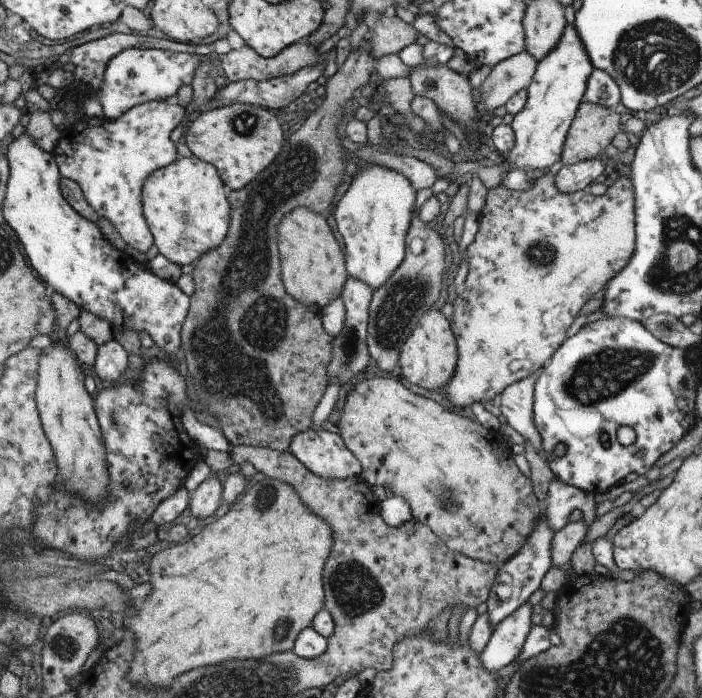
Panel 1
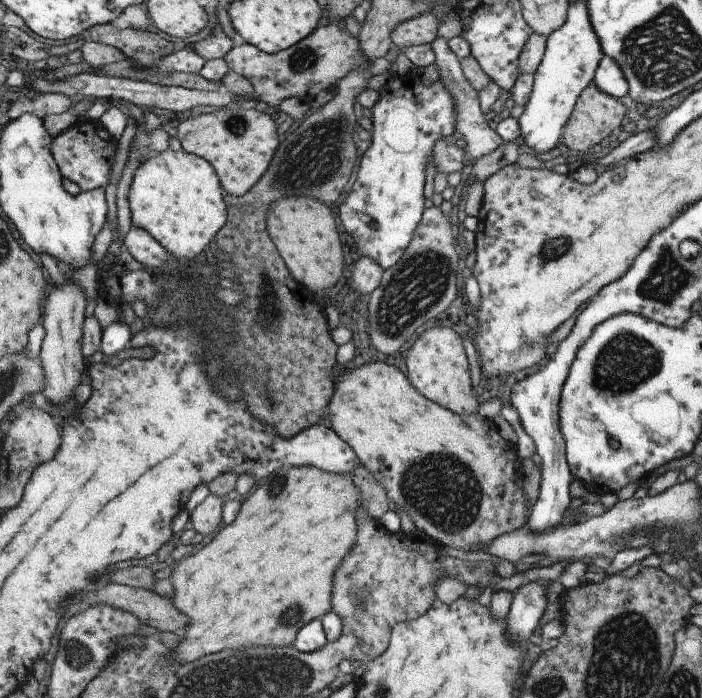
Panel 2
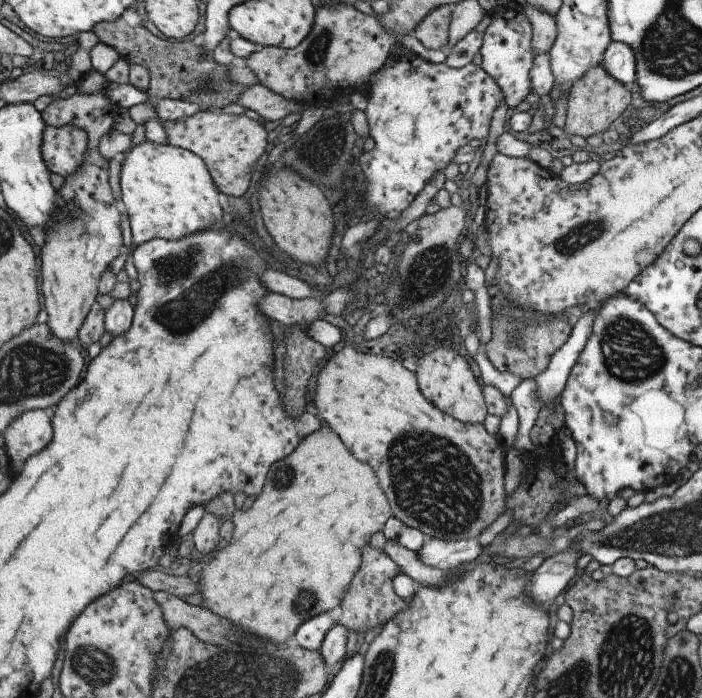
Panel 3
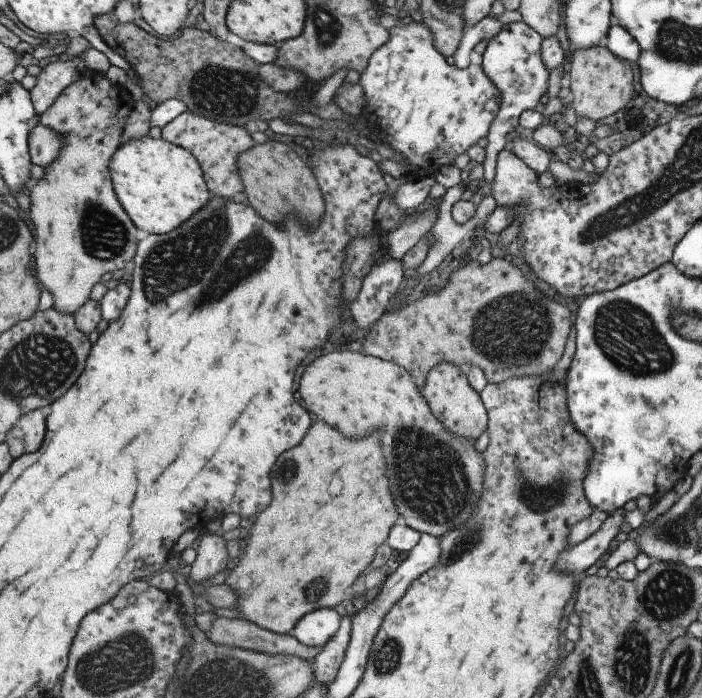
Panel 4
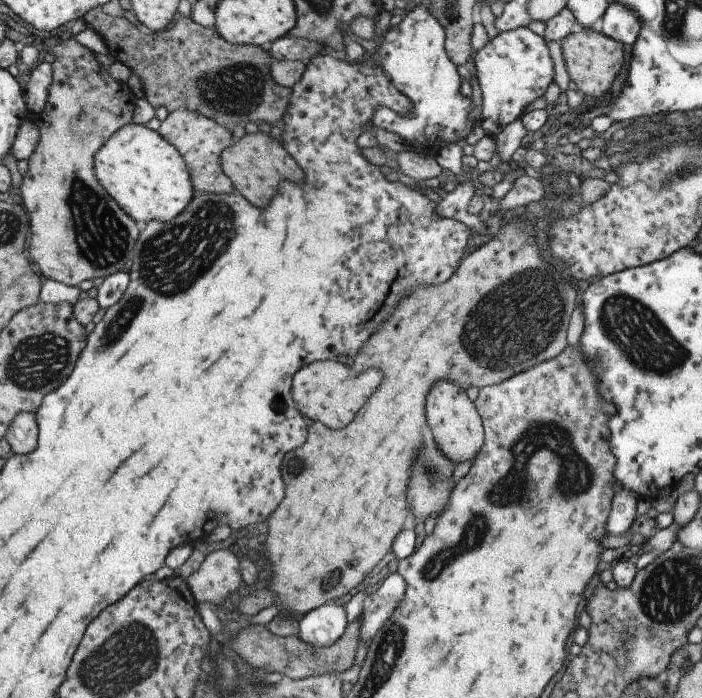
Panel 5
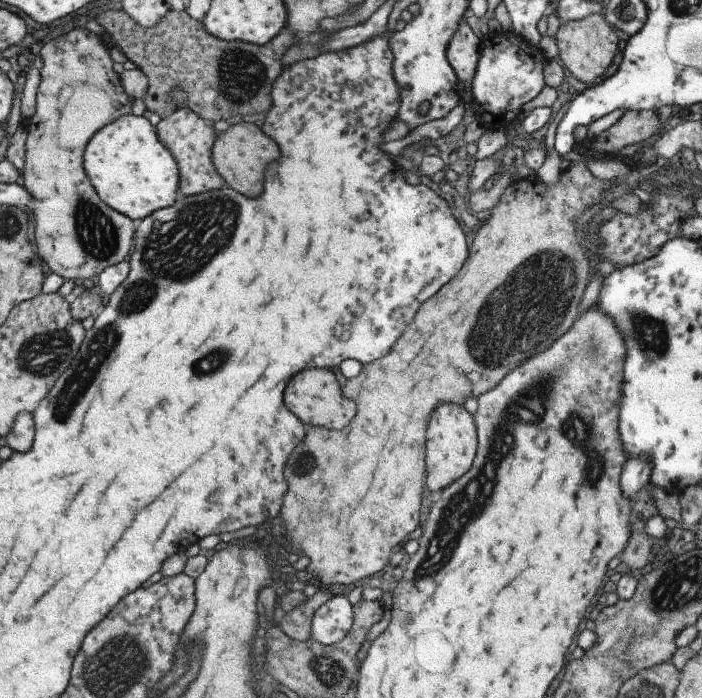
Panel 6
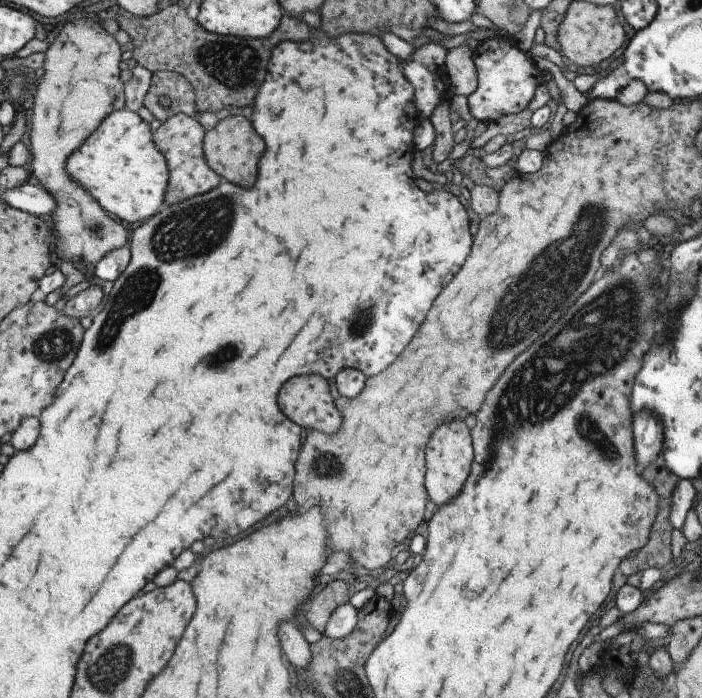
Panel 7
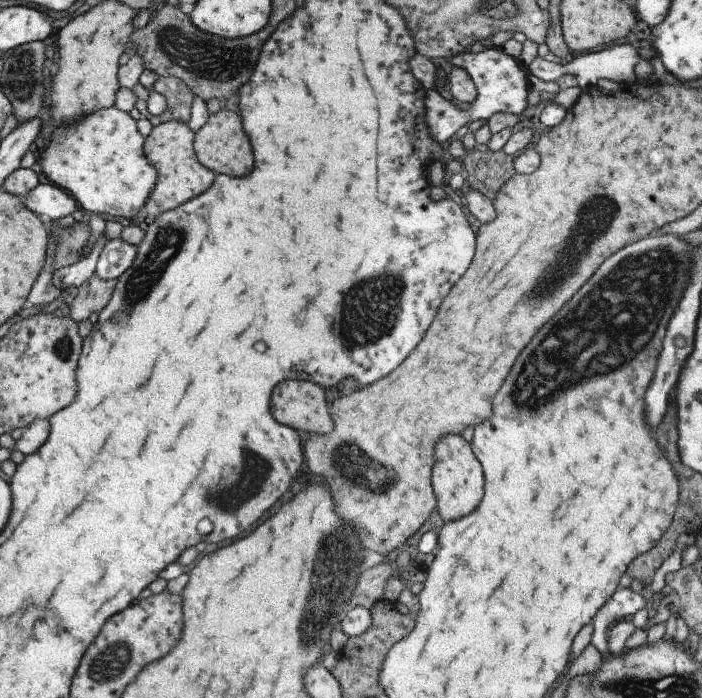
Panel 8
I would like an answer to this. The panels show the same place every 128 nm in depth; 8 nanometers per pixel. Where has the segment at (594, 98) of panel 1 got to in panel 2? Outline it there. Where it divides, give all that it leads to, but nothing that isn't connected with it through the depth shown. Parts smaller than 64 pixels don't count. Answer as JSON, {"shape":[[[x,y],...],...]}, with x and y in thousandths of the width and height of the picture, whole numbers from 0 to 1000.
{"shape":[[[868,79],[856,82],[842,119],[869,139],[882,140],[895,132],[895,120],[885,96]]]}

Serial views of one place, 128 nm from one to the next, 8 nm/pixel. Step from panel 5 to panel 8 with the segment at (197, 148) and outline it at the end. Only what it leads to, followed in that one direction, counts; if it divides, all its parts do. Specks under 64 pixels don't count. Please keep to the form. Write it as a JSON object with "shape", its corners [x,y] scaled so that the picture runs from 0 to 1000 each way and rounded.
{"shape":[[[238,173],[219,181],[205,198],[205,222],[222,246],[222,262],[212,277],[202,304],[211,314],[283,281],[303,261],[303,246],[295,244],[279,226],[275,215],[276,189],[266,178]]]}

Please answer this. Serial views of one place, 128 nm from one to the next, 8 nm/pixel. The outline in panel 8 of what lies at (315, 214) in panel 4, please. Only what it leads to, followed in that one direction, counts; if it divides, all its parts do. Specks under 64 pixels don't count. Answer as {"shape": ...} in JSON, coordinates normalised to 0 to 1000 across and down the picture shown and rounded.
{"shape":[[[318,152],[306,162],[298,162],[292,176],[276,189],[275,215],[278,226],[298,244],[323,252],[349,252],[358,246],[360,226],[355,203],[343,186],[340,166]]]}

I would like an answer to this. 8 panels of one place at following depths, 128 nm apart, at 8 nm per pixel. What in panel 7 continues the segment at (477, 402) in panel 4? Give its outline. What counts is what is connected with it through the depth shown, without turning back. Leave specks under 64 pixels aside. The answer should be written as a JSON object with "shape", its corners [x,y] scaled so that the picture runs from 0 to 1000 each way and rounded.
{"shape":[[[637,605],[617,616],[605,639],[605,702],[620,725],[631,725],[657,705],[674,659],[670,616],[660,605]]]}

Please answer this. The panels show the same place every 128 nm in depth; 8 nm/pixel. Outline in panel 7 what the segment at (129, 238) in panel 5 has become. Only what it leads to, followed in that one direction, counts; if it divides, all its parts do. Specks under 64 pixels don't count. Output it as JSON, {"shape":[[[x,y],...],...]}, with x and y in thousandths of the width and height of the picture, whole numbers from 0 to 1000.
{"shape":[[[131,24],[95,32],[87,40],[87,46],[81,49],[77,60],[63,74],[60,93],[63,102],[48,132],[44,178],[41,178],[44,185],[38,186],[36,198],[43,212],[43,251],[53,256],[53,264],[58,265],[74,281],[80,292],[80,299],[71,309],[78,315],[78,330],[85,342],[77,352],[75,362],[81,364],[87,372],[100,372],[107,383],[123,384],[132,381],[161,357],[181,350],[185,338],[185,332],[181,332],[170,318],[164,319],[161,312],[155,312],[141,292],[130,284],[130,279],[123,277],[108,261],[104,261],[91,244],[95,226],[138,183],[148,166],[177,155],[177,135],[167,92],[178,79],[170,73],[170,64],[161,50],[144,39],[142,29],[138,24]]]}

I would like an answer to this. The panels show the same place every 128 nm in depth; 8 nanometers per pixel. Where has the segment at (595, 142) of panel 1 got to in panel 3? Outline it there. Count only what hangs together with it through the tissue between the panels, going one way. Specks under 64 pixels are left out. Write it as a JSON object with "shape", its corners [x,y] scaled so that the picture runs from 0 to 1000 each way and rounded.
{"shape":[[[855,89],[838,97],[809,129],[802,191],[822,192],[833,198],[833,195],[859,189],[893,155],[899,140],[896,125],[870,112]]]}

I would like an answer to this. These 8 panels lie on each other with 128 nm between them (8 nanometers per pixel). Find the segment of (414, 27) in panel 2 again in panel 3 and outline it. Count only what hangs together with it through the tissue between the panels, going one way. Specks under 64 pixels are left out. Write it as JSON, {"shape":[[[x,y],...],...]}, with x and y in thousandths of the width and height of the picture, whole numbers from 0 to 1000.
{"shape":[[[630,6],[611,16],[587,43],[605,69],[631,72],[638,62],[638,34],[642,7]]]}

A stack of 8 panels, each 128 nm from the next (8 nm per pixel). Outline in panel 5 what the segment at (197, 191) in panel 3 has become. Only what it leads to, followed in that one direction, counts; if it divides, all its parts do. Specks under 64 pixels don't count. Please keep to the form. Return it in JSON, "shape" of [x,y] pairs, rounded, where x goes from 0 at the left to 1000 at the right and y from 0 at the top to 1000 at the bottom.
{"shape":[[[188,172],[167,185],[132,222],[132,246],[150,275],[197,322],[221,314],[241,318],[278,278],[252,213],[204,176]]]}

